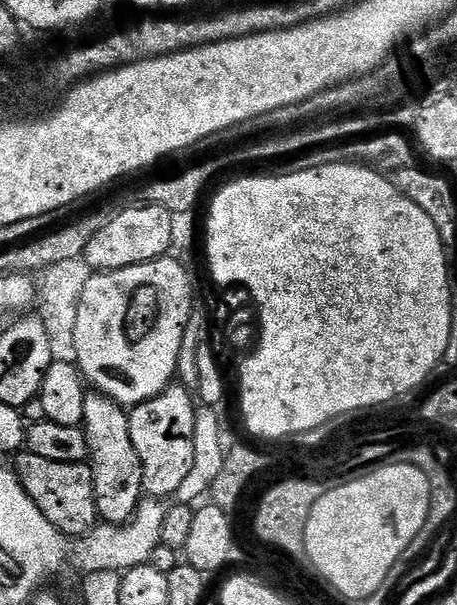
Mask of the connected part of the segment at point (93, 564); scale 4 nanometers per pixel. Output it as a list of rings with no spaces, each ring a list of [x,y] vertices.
[[[159,498],[140,499],[135,517],[130,522],[121,524],[100,523],[78,541],[75,548],[75,564],[80,573],[86,574],[99,570],[115,570],[122,573],[138,564],[148,563],[161,544],[161,526],[165,523],[168,505]]]

